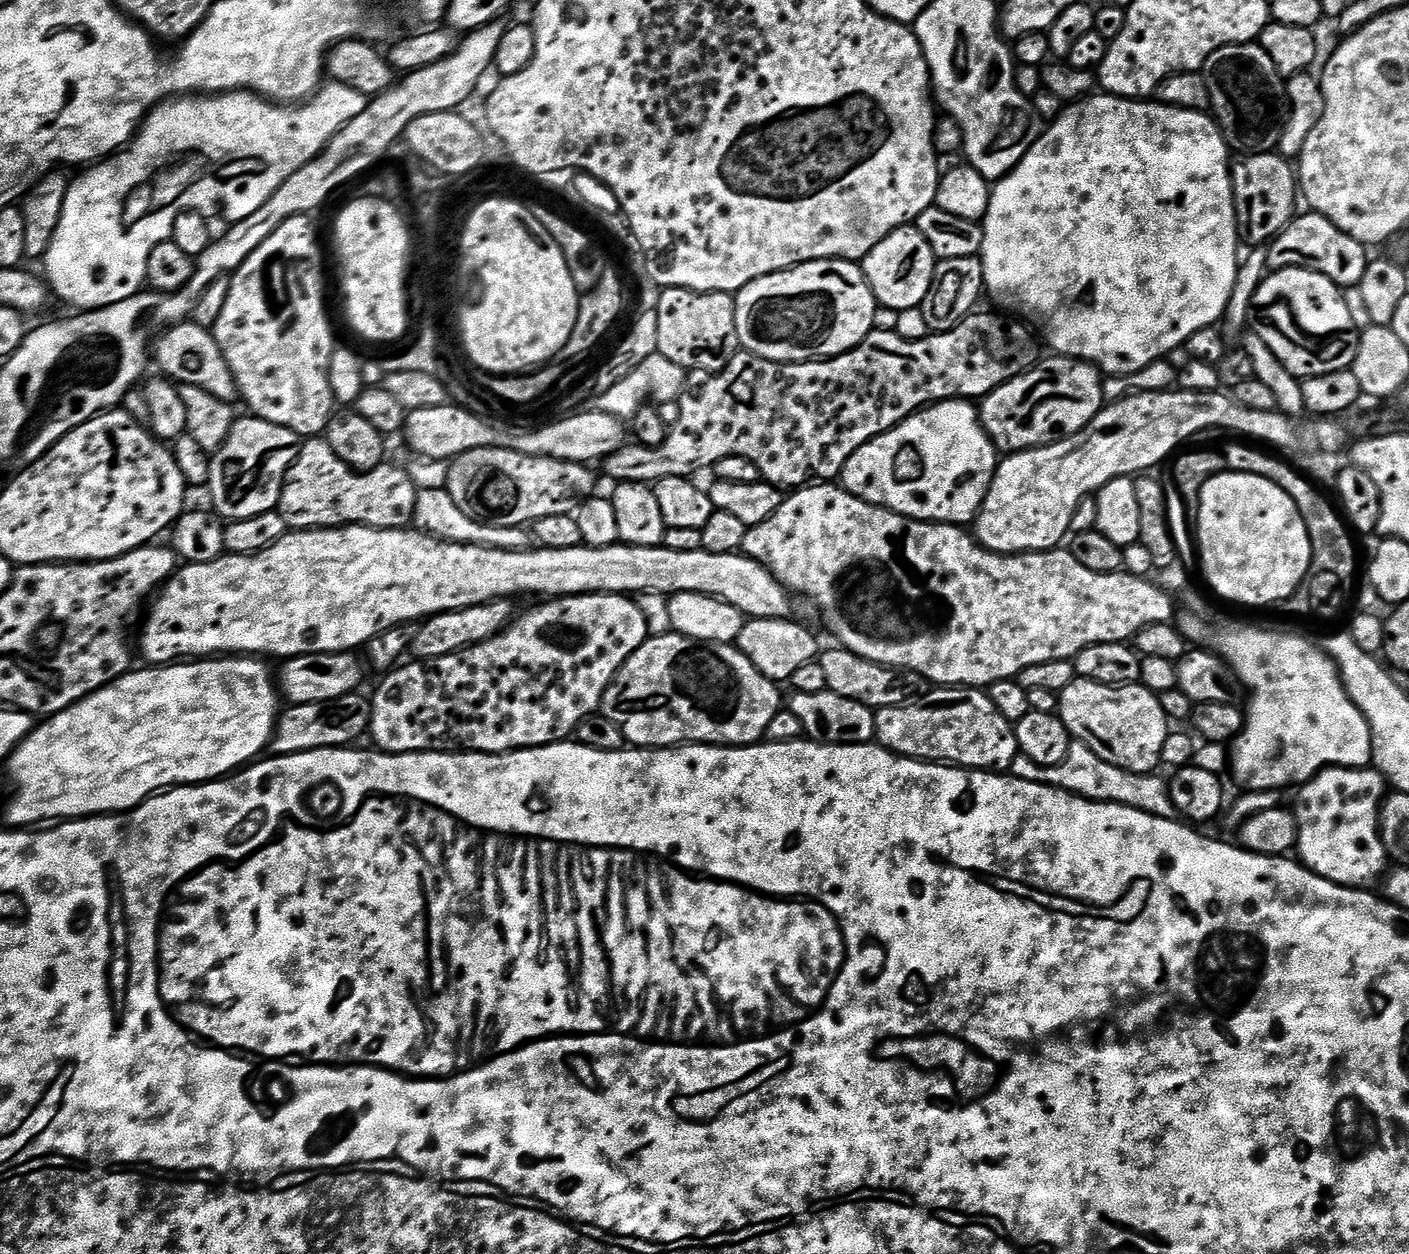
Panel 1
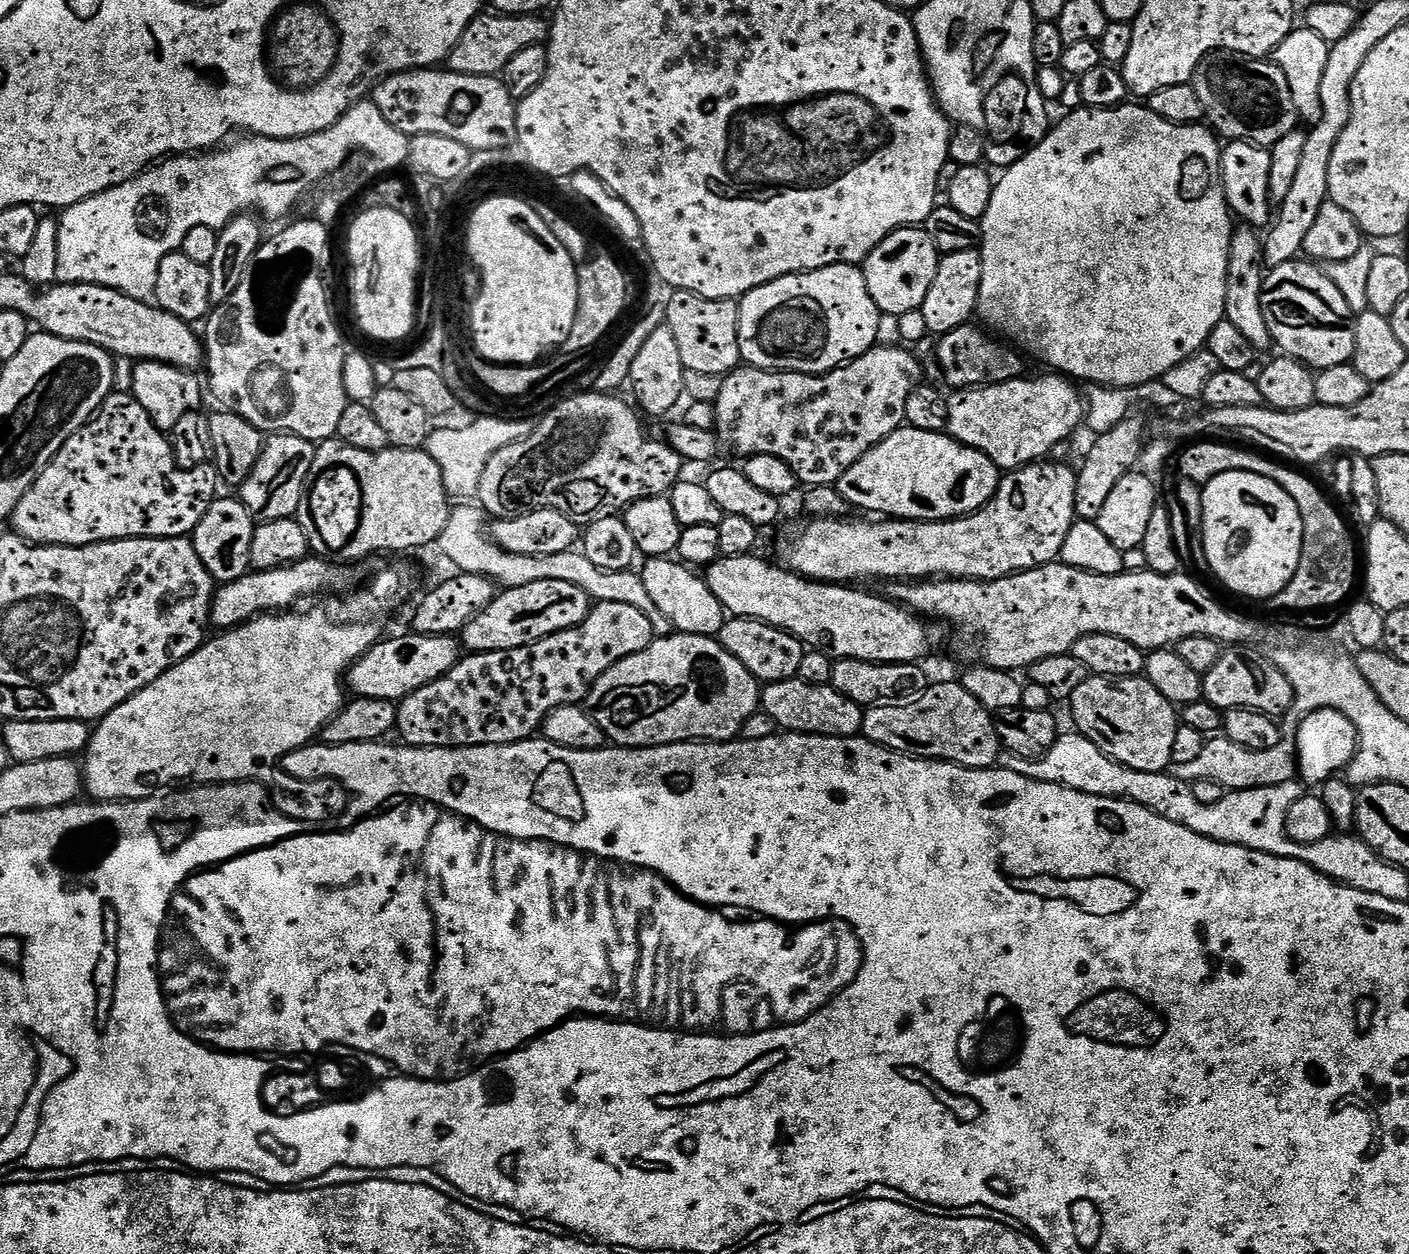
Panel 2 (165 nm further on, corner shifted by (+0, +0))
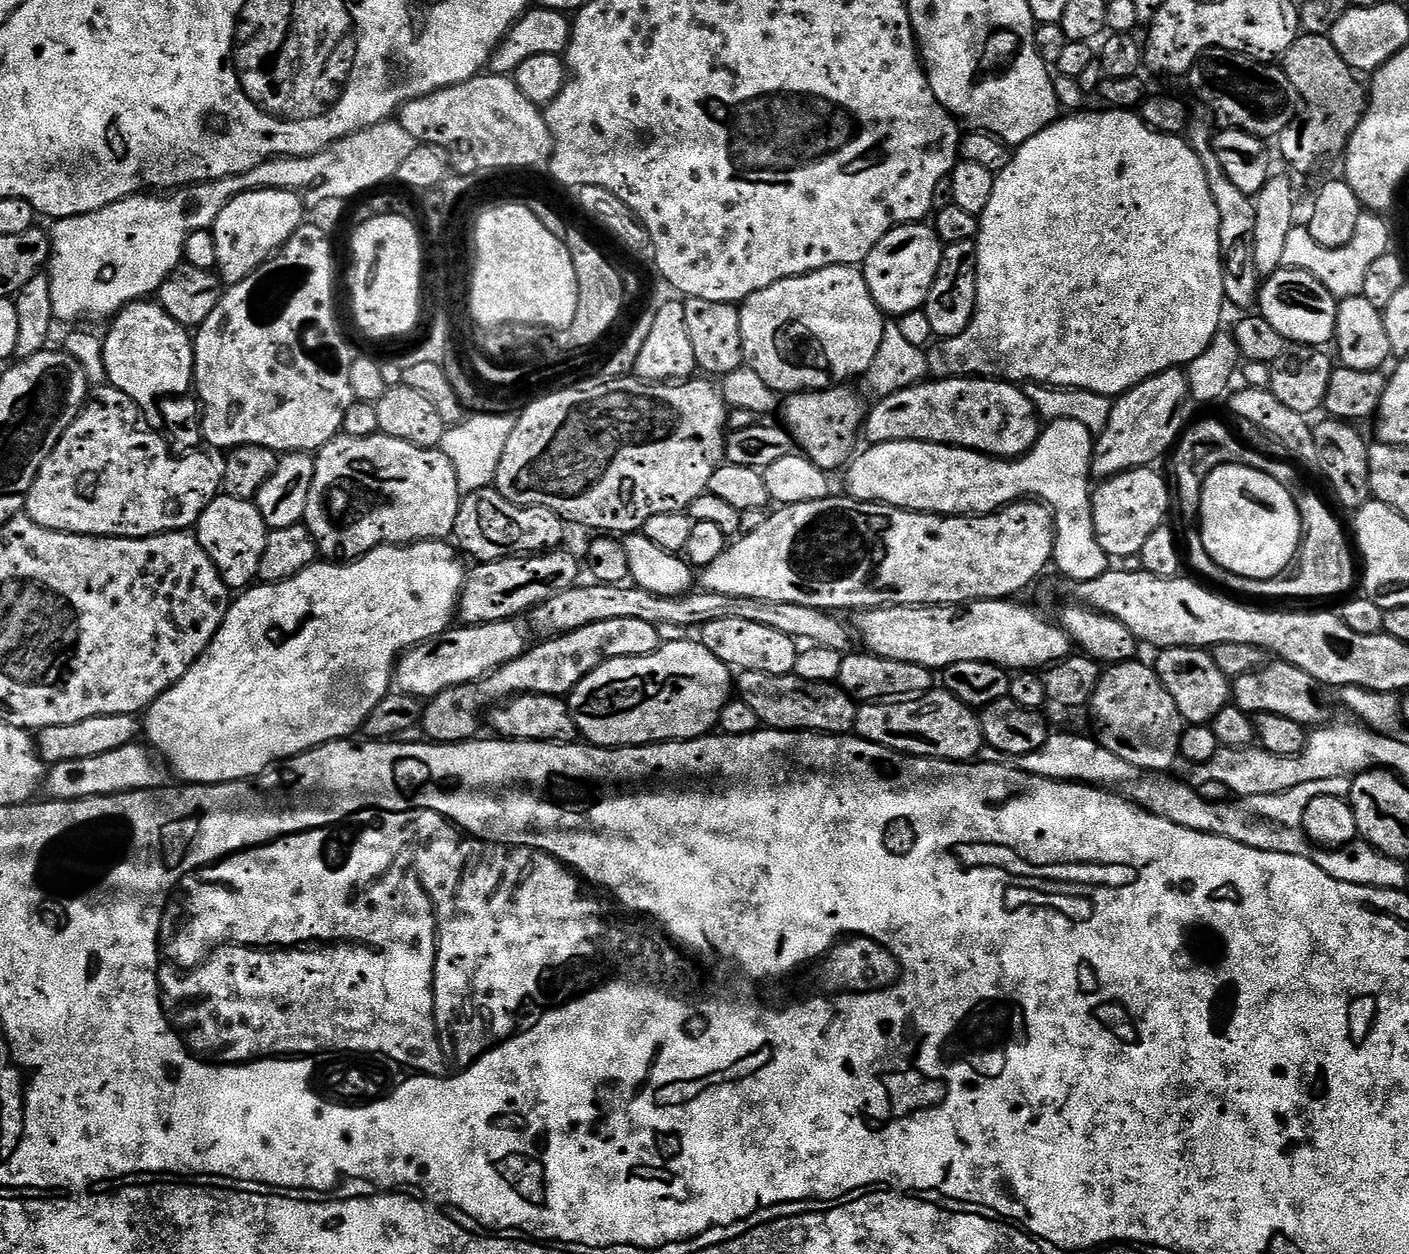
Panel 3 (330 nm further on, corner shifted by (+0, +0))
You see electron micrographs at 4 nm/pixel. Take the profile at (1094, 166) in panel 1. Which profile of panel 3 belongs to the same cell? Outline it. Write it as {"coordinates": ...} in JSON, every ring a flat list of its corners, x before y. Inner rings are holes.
{"coordinates":[[1081,110,1053,120,1049,128,1019,145,1012,160,996,176,990,206,979,217,980,234,976,237,978,278,976,309,970,326,957,336,941,339,927,353,928,371,942,380,953,378,991,378,1009,382,1047,384,1054,388,1081,388,1094,394,1119,398,1134,386,1171,368,1190,365,1221,331,1220,315,1226,309,1224,299,1224,263,1220,261,1218,242,1218,206,1210,194,1210,182,1198,155,1184,136,1171,136,1154,130,1135,111]]}

